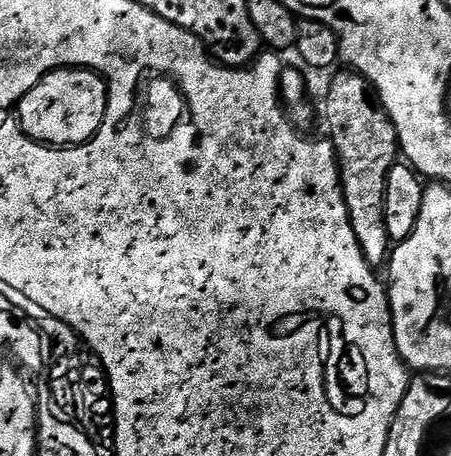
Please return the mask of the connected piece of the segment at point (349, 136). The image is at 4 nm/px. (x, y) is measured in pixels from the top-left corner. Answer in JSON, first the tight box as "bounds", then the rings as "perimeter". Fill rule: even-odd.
{"bounds":[324,72,400,268],"perimeter":[[[355,72],[340,74],[328,86],[328,99],[324,102],[324,114],[328,117],[330,141],[336,149],[336,160],[340,164],[340,183],[346,200],[346,208],[350,216],[350,224],[354,228],[354,236],[362,248],[362,256],[373,268],[380,268],[387,263],[394,243],[386,232],[386,180],[390,176],[390,168],[397,165],[400,141],[396,139],[396,129],[390,116],[380,105],[373,89],[365,78]]]}

